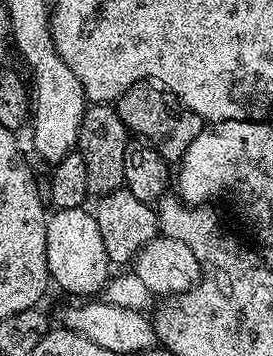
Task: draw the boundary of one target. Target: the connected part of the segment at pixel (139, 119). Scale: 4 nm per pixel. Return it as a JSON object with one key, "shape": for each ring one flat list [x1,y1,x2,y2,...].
{"shape":[[138,82,129,86,114,105,124,127,147,145,153,146,169,164,179,163,186,148,190,148,190,144,194,144,196,137,206,129,204,119,181,106,177,98,156,84]]}

